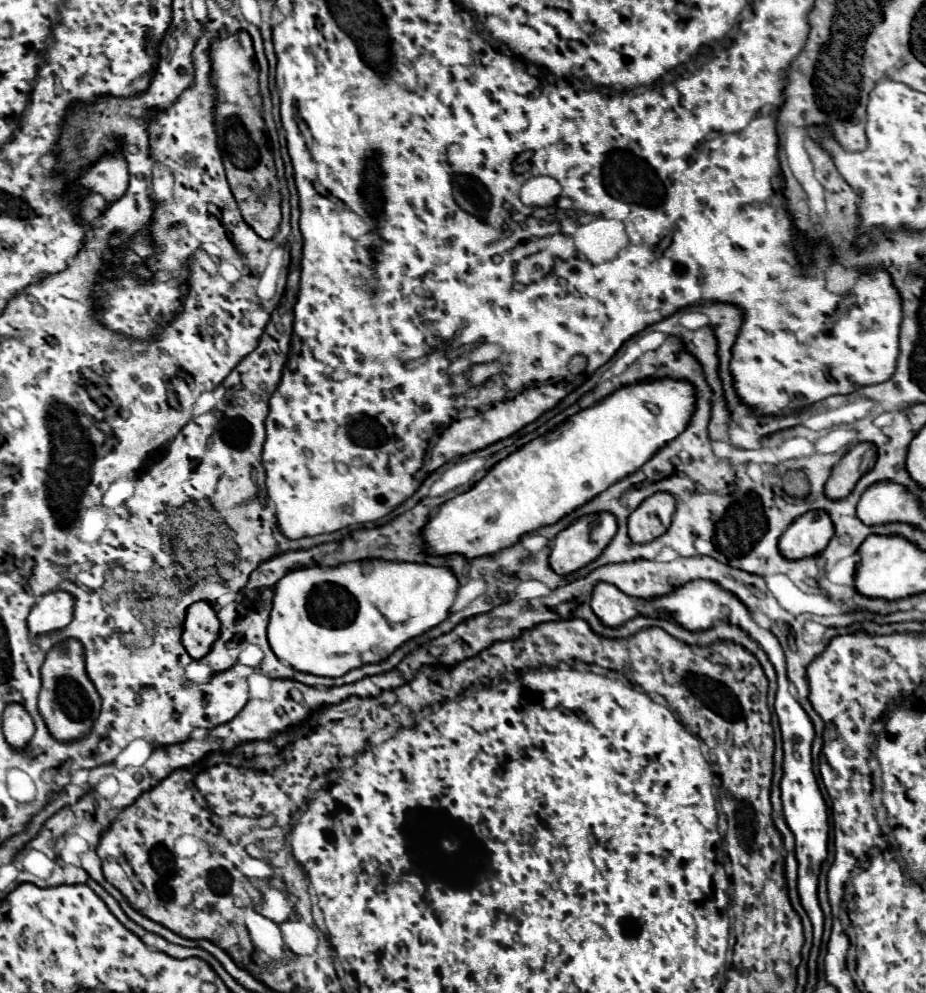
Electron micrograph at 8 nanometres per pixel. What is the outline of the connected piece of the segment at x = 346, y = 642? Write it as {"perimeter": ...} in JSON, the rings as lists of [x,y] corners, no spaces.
{"perimeter":[[[354,561],[338,567],[296,569],[284,575],[272,601],[268,623],[268,643],[280,661],[286,661],[294,671],[312,673],[318,677],[342,677],[360,665],[386,661],[390,653],[402,647],[412,637],[418,637],[448,617],[448,609],[456,599],[458,581],[446,567],[428,567],[416,563],[386,563],[386,561]]]}

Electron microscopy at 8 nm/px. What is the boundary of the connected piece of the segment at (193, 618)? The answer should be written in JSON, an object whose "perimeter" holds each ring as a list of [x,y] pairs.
{"perimeter":[[[206,601],[192,603],[186,611],[182,633],[182,645],[186,653],[196,661],[202,659],[212,649],[212,643],[218,639],[218,631],[220,623],[212,605]]]}

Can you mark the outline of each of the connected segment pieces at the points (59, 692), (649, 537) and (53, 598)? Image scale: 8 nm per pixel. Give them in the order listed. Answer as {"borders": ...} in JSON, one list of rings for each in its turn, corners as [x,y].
{"borders":[[[[68,639],[64,643],[58,643],[46,655],[46,661],[42,665],[42,691],[38,699],[38,711],[50,735],[60,743],[72,743],[84,739],[90,733],[96,717],[100,715],[100,697],[84,671],[80,641]]],[[[656,493],[648,497],[630,517],[628,517],[628,537],[636,545],[654,541],[668,531],[674,515],[674,497],[668,493]]],[[[64,591],[42,595],[28,615],[28,631],[32,635],[48,635],[64,629],[72,621],[72,597]]]]}

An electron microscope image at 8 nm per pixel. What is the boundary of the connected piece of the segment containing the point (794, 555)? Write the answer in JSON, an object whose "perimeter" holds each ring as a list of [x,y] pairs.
{"perimeter":[[[810,511],[798,517],[780,537],[778,549],[786,561],[800,561],[804,557],[816,557],[828,547],[834,535],[832,521],[824,511]]]}

